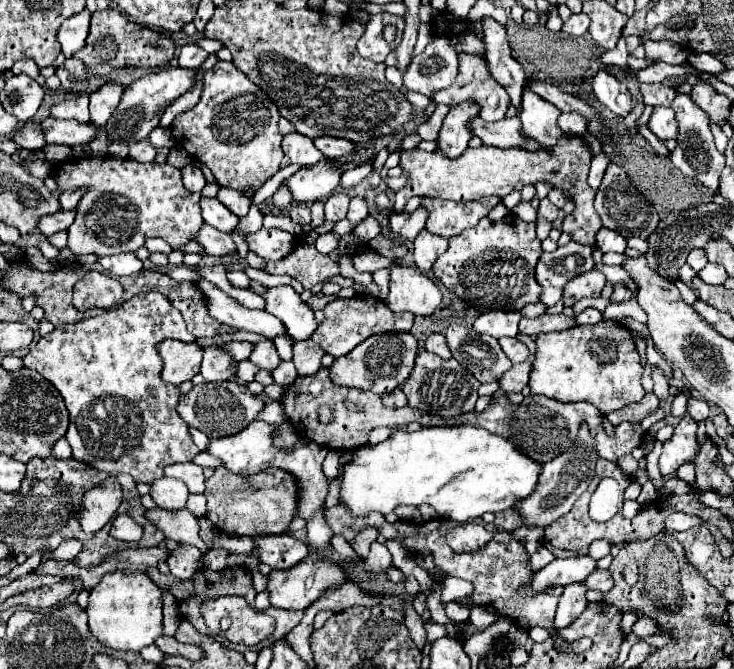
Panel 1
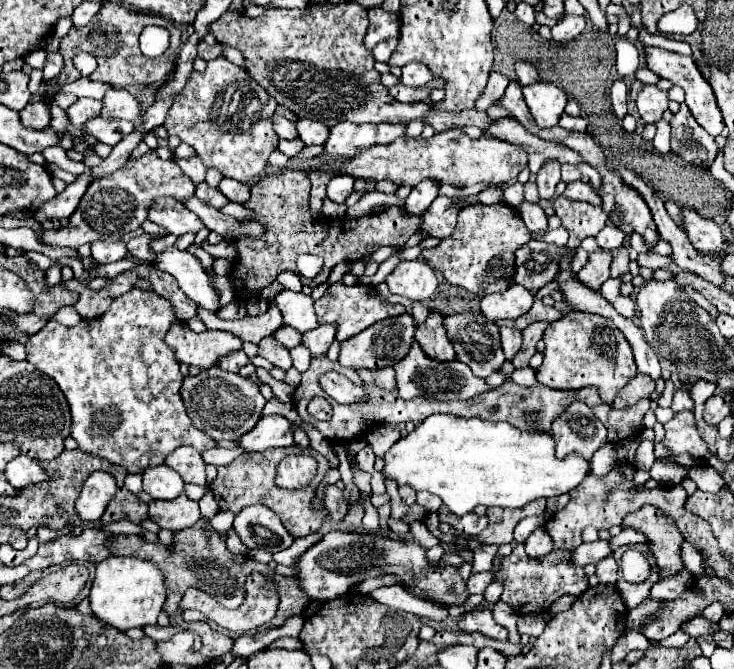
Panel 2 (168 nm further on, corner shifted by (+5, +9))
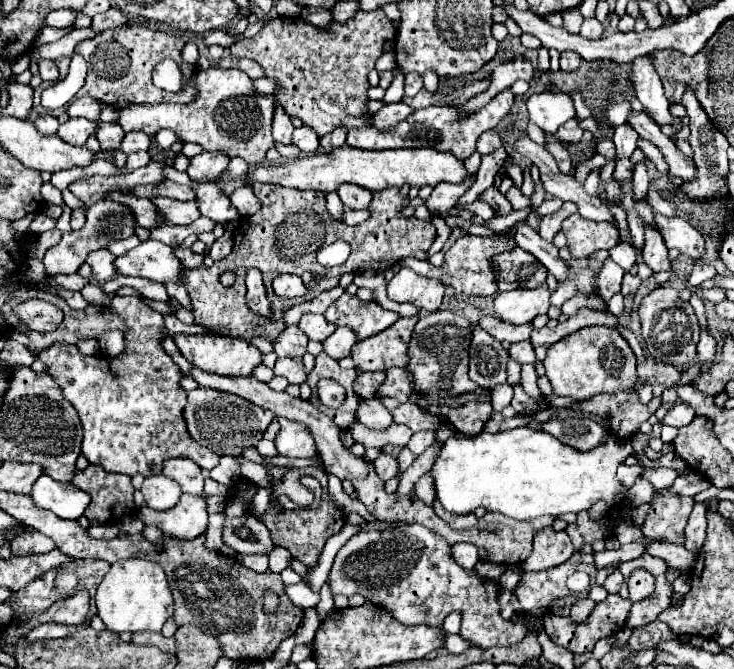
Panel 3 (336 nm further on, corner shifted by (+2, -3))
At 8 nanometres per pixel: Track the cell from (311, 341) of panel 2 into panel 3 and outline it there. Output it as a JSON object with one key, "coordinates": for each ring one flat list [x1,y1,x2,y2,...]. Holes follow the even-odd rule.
{"coordinates":[[337,328,325,342,323,342,323,346,325,346,325,352,331,356,331,358,335,358,335,360,341,360,341,358,345,358,345,356,351,356,351,348,353,348,353,344,357,342,357,336,355,336,355,332,351,332,351,328]]}

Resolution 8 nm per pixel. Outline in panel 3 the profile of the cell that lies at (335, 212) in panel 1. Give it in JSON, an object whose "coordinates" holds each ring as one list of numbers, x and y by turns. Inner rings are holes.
{"coordinates":[[341,184,337,194,341,196,343,204,347,208,367,208,371,202,371,192,367,192,365,188,359,188,357,184]]}

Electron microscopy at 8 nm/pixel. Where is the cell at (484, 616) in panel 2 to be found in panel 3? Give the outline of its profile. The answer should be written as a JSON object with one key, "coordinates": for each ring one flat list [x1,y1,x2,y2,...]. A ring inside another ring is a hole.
{"coordinates":[[409,524,409,526,397,526,393,530,361,530,355,534,335,556,331,574,331,592,333,594,361,594,365,600,373,602,375,606,385,608,395,620,407,626,415,624,427,624,427,626,441,626,445,616,451,610,461,610,463,614,463,624,461,624,461,636,475,646,487,648,487,646,509,646,517,644,519,640,525,638,525,624,523,620,511,622,503,620,499,614,499,602,497,602,497,586,495,580,481,578,475,568,465,570,461,568,453,556,451,556,451,546,443,536,435,536,429,528,423,528,421,524]]}

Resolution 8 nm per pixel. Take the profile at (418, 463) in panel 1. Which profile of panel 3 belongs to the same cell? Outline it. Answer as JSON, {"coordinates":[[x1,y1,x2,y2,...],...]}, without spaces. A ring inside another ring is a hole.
{"coordinates":[[515,428,507,432,481,432,473,438,453,434,441,448,431,468,437,498,453,514,467,514,483,506,515,520,529,520,543,514,561,516,589,510,597,500,615,504,627,498,627,488,617,480,617,468,633,454,629,440,607,436,601,446,581,452,547,432]]}

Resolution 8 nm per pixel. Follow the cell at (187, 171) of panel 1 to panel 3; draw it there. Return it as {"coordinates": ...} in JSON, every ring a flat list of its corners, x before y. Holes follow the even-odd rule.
{"coordinates":[[203,152,195,158,191,158,191,164,187,168,187,174,193,182,207,182,219,176,229,164,229,158,219,152]]}

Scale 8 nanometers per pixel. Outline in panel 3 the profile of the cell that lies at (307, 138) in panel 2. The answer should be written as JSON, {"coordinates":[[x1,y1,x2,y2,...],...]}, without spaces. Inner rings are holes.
{"coordinates":[[301,126,293,130,293,144,305,154,313,154,319,148,319,136,309,126]]}

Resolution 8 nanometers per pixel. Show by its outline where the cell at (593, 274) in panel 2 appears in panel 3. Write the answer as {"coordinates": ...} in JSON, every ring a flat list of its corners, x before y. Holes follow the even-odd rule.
{"coordinates":[[611,258,603,262,603,268,599,272,597,284,599,284,599,296,607,302,613,294,621,292,621,280,625,276,625,270,619,268]]}

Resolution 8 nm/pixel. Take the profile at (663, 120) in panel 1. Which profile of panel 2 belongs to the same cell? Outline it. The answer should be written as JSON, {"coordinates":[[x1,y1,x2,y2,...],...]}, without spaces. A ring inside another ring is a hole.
{"coordinates":[[646,84,636,98,636,106,646,124,656,124,662,120,664,110,668,110,668,94]]}

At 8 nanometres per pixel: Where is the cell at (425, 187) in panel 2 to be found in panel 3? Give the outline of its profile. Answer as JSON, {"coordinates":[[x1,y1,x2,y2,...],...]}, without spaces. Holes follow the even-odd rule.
{"coordinates":[[475,174,467,176,467,180,463,180,463,184,437,184,433,194,425,202,427,208,431,212,445,214,447,210,451,210,455,206,455,200,459,200,459,196,463,196,463,192,467,192,467,188,471,188,473,182,475,182]]}

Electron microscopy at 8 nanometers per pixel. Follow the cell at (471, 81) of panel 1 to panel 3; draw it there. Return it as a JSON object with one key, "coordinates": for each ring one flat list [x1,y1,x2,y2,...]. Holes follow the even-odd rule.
{"coordinates":[[395,102,395,104,385,104,375,116,375,128,383,130,383,128,391,128,395,124,399,124,401,120,405,120,409,114,413,114,413,110,407,104]]}

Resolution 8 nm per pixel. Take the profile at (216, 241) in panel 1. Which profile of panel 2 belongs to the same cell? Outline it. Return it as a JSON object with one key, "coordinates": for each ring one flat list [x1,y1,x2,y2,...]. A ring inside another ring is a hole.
{"coordinates":[[158,198,148,212,148,218,176,236,184,236,188,232,196,234,204,228,204,222,174,198]]}

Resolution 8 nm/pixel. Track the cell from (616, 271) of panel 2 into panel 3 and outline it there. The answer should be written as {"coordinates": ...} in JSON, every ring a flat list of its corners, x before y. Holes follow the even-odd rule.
{"coordinates":[[626,272,622,280,621,293,623,295,636,293,642,283,642,280,636,276]]}

